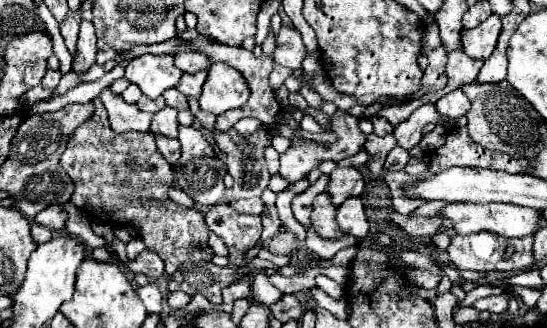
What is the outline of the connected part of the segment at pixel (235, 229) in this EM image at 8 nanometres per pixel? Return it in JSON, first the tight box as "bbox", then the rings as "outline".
{"bbox":[205,203,261,265],"outline":[[[219,203],[211,205],[205,213],[209,229],[221,237],[229,249],[231,261],[235,265],[245,265],[245,251],[251,249],[261,235],[261,217],[259,215],[241,215],[231,205]]]}

